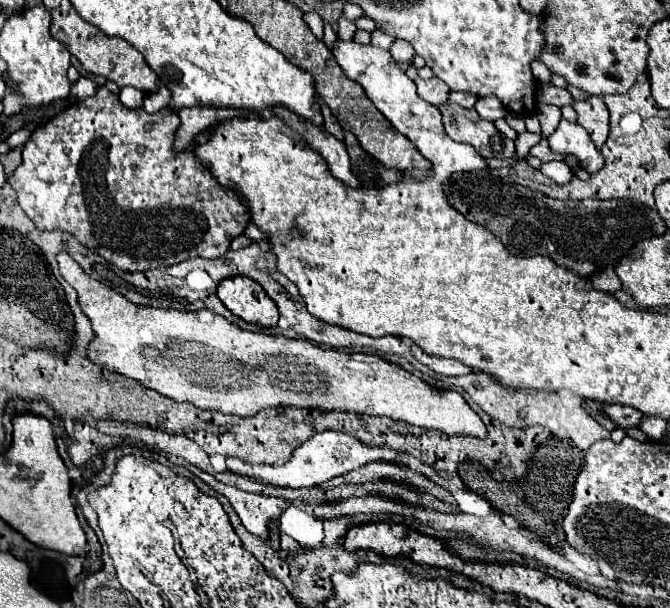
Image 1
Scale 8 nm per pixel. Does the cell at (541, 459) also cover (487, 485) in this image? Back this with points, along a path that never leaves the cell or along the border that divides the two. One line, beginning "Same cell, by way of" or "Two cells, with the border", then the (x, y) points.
Same cell, by way of (530, 483)

